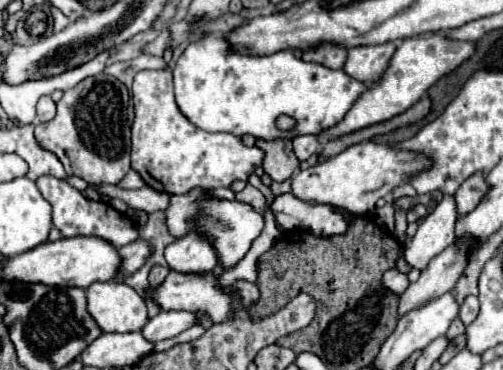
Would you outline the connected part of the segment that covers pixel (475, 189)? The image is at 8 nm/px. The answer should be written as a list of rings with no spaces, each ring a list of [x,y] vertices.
[[[481,175],[469,177],[455,193],[453,199],[457,203],[457,215],[467,215],[475,209],[475,205],[481,201],[481,197],[487,193],[485,179]]]

